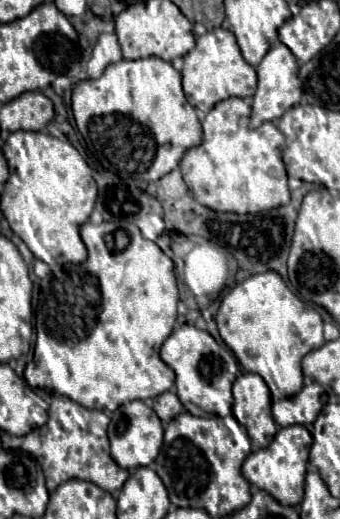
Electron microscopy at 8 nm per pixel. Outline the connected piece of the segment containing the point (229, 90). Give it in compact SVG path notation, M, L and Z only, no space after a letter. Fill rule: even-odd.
M213 29L197 37L197 45L183 57L183 91L187 101L201 111L209 111L219 101L229 97L251 97L257 87L255 69L243 59L235 35L227 29Z

